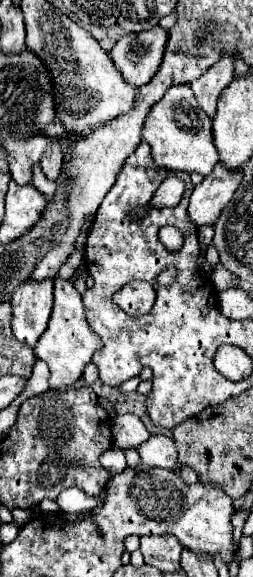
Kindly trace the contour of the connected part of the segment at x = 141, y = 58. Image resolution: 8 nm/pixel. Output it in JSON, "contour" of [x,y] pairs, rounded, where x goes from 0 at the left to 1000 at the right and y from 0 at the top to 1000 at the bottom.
{"contour":[[[632,45],[593,49],[553,59],[482,62],[435,87],[435,104],[482,128],[490,142],[530,153],[585,146],[585,139],[632,118],[648,97],[648,76],[664,73],[664,55]]]}

